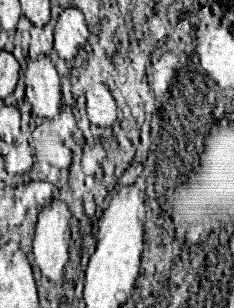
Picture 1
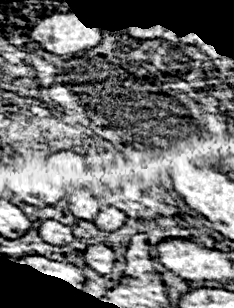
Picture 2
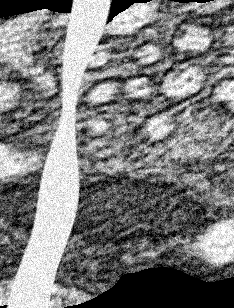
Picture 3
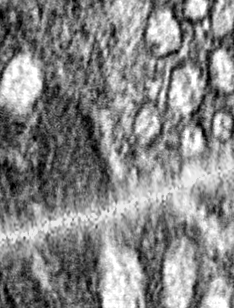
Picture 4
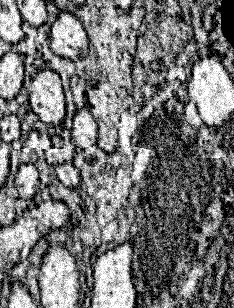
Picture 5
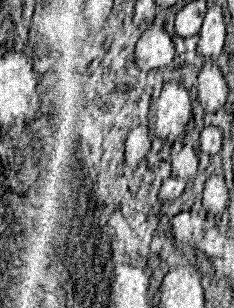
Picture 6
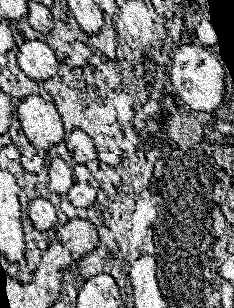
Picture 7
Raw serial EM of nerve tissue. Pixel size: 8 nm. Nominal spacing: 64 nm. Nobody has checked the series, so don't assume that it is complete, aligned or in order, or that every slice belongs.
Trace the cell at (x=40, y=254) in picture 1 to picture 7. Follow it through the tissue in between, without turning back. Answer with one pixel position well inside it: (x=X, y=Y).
(x=99, y=307)

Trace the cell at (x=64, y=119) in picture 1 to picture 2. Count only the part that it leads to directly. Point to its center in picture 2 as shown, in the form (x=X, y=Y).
(x=83, y=204)

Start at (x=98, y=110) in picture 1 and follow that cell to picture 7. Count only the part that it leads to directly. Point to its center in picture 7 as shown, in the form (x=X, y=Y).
(x=79, y=144)

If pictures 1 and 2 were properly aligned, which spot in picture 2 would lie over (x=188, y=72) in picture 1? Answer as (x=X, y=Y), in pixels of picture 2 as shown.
(x=63, y=69)

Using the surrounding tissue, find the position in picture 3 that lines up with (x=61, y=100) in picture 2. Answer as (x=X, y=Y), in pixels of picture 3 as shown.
(x=193, y=175)

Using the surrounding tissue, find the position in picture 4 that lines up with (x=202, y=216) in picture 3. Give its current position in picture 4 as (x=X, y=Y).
(x=51, y=89)

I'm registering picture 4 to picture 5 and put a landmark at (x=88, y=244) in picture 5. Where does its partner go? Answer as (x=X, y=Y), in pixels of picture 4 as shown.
(x=147, y=246)

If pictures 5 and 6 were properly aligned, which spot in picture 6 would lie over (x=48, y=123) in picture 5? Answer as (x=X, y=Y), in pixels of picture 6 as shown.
(x=173, y=132)

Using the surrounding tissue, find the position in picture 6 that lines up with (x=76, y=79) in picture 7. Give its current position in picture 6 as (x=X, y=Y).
(x=124, y=82)

